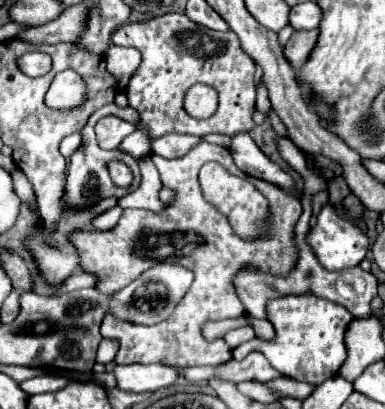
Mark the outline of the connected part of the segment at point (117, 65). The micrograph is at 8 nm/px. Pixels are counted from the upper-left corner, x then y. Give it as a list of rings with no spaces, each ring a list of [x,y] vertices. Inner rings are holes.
[[[111,45],[105,53],[107,59],[107,69],[113,73],[113,77],[119,81],[119,87],[125,91],[129,85],[129,77],[133,71],[137,71],[137,65],[141,65],[141,53],[133,47],[117,47]]]

